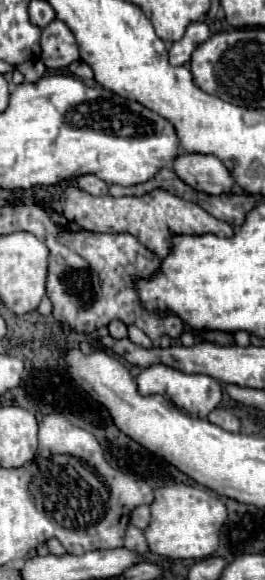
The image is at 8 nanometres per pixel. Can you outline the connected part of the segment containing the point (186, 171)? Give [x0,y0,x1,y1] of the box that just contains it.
[174,154,234,196]

